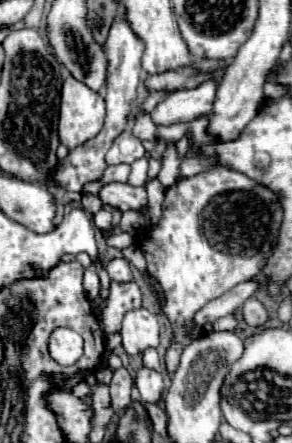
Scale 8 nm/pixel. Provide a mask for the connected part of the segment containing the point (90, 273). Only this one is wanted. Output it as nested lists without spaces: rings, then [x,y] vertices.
[[[92,262],[86,270],[84,270],[84,290],[88,294],[90,300],[94,300],[98,296],[98,290],[100,290],[100,276],[98,276],[98,270],[96,270],[96,262]]]

